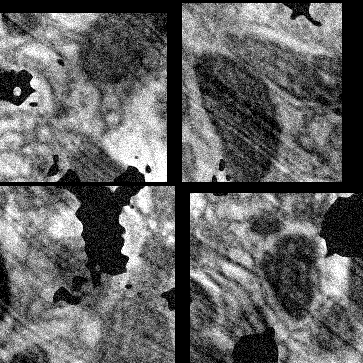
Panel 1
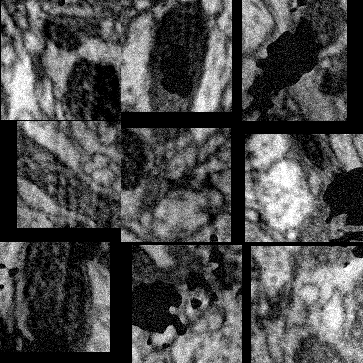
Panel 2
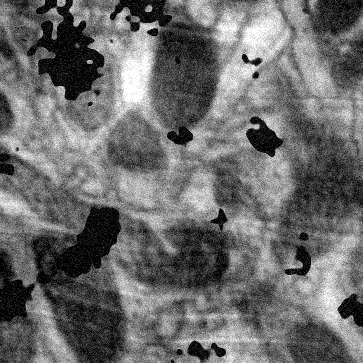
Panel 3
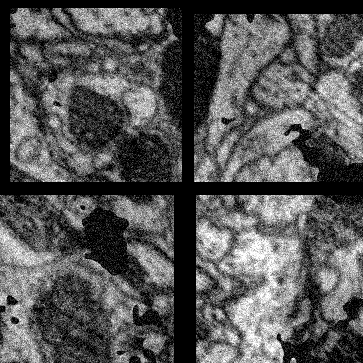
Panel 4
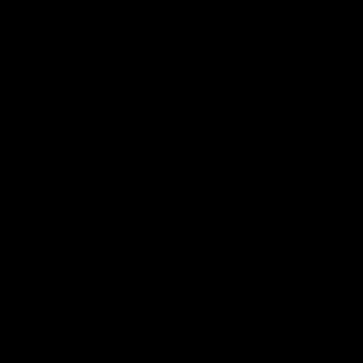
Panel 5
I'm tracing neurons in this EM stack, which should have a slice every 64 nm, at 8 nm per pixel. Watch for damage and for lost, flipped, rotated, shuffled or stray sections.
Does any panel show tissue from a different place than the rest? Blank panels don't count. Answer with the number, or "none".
none

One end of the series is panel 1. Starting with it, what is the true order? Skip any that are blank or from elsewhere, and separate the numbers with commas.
1, 3, 2, 4

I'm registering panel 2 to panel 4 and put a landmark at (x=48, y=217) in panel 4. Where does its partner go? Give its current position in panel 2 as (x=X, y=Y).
(x=67, y=181)

